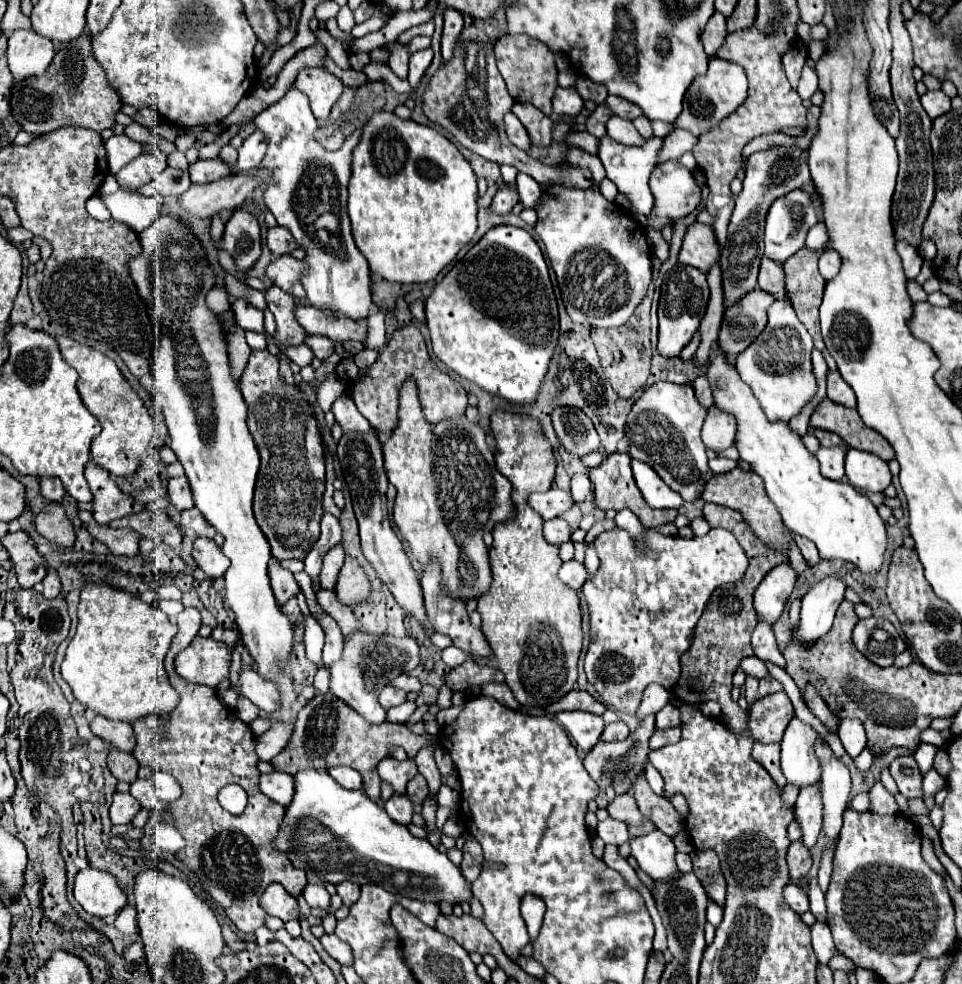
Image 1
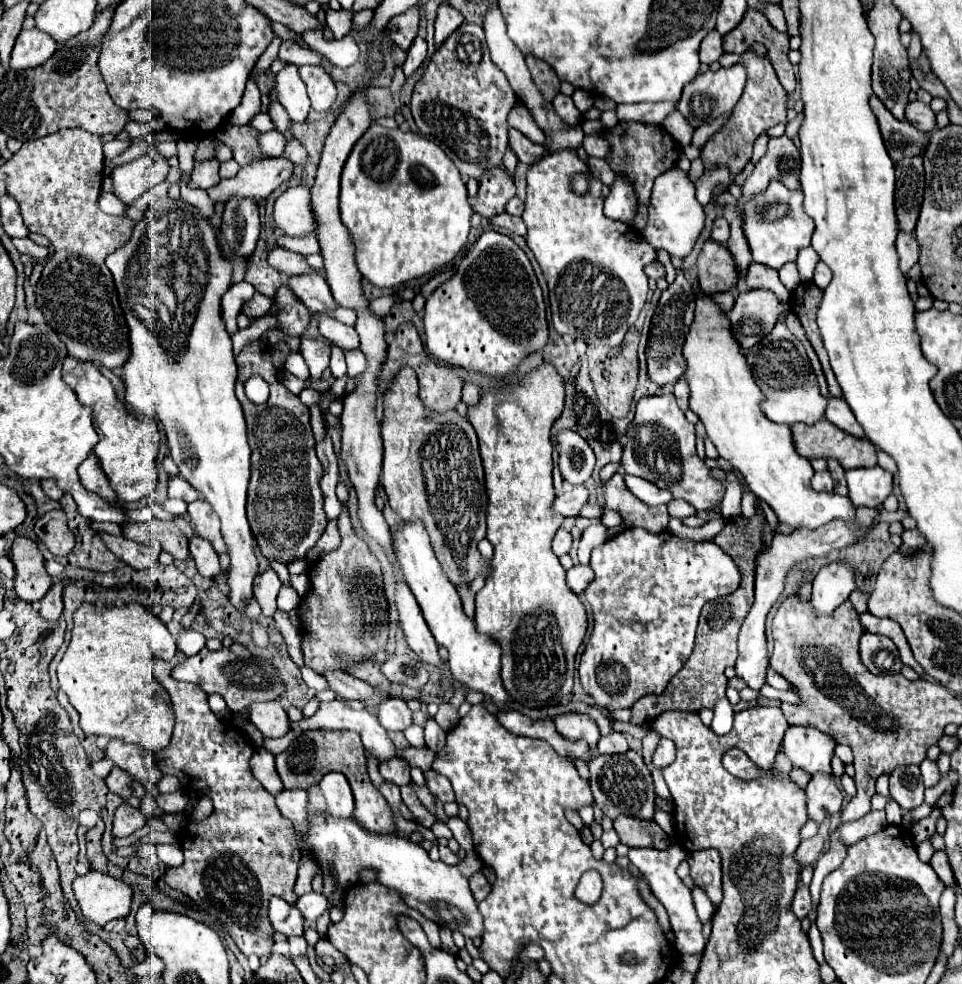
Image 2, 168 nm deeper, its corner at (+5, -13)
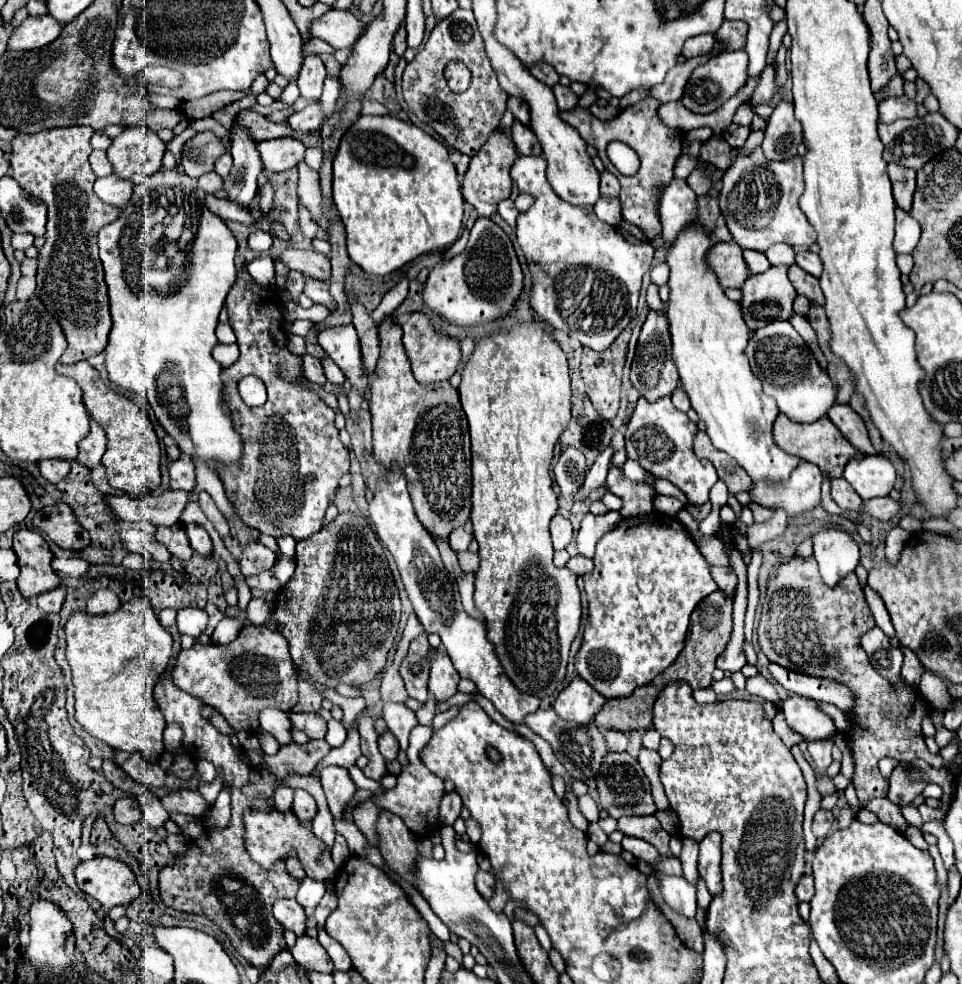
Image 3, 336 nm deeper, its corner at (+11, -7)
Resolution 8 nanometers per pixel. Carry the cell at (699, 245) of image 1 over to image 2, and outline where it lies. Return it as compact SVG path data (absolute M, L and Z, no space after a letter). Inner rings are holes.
M707 241L697 259L697 281L699 287L713 295L721 291L733 291L739 285L739 271L733 255L725 245Z

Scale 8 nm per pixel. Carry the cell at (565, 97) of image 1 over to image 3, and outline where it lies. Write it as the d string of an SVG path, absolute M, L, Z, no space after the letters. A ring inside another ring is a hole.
M559 83L553 87L553 93L557 97L557 105L559 105L561 111L571 111L577 105L577 101L579 101L579 97L569 87L563 87Z

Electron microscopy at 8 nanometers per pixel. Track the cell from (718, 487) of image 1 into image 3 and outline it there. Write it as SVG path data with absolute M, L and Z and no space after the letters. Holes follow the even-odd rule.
M657 495L655 497L655 511L657 513L663 513L663 515L669 515L669 517L675 517L677 511L683 509L683 503L675 497L665 497L665 495Z

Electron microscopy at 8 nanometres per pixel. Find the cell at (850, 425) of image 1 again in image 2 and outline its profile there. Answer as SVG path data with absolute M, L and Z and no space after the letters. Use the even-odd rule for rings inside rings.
M827 419L817 421L817 425L807 427L803 423L795 423L791 427L793 431L793 445L795 451L805 457L805 459L837 459L839 465L847 471L847 469L857 469L857 467L873 467L877 465L877 455L875 455L875 447L869 439L857 439L847 435L845 431L837 429L833 423L829 423Z

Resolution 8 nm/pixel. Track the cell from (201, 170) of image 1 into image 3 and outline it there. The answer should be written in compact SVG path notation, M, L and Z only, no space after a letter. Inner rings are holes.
M197 133L183 145L181 163L189 177L201 177L213 171L213 163L225 153L223 143L213 133Z

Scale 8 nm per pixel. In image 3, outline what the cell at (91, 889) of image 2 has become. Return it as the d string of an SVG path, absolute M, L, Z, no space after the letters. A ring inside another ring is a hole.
M95 857L77 865L75 879L77 887L85 895L99 901L105 909L129 905L135 897L139 897L139 883L135 873L123 861Z

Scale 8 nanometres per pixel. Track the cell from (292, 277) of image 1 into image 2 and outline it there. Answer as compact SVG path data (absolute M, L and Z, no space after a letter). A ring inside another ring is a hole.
M297 275L289 279L289 289L307 305L309 311L327 313L337 309L337 303L331 295L331 289L323 275Z

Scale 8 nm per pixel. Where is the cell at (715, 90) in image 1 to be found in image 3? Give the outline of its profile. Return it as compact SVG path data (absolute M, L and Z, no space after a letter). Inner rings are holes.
M741 49L741 51L721 51L721 55L717 55L717 57L709 59L707 63L699 65L691 73L691 77L685 85L685 93L683 93L681 103L689 111L703 113L703 115L719 109L727 99L731 99L745 85L745 81L747 81L747 63L749 61L747 61L747 51L745 49ZM715 85L723 85L723 89L715 87Z

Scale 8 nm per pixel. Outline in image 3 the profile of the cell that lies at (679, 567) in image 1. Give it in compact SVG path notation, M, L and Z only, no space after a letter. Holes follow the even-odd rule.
M659 513L647 519L621 519L619 525L601 537L593 557L595 569L583 575L589 599L589 621L583 643L575 657L577 673L603 697L627 697L637 687L651 683L683 651L689 627L689 615L697 603L717 589L711 577L711 565L697 549L689 531L673 519Z

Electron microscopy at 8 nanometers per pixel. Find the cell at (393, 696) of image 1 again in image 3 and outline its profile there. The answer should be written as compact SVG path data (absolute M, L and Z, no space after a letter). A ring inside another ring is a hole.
M385 703L381 717L385 719L391 733L397 737L401 751L407 751L409 731L417 725L415 713L411 709L407 709L403 703Z

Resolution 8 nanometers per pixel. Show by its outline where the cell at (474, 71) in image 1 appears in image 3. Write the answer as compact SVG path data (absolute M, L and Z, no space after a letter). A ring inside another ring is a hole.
M457 9L435 25L425 43L425 49L417 53L417 57L407 65L403 73L403 97L417 119L433 127L453 149L473 157L487 143L489 135L495 131L505 113L505 101L509 95L501 89L485 55L483 39L477 31L473 11ZM453 59L463 61L471 71L471 85L463 93L453 93L443 75L445 65Z

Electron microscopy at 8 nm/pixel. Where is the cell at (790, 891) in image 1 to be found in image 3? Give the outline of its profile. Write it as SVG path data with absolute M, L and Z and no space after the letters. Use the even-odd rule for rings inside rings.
M803 875L803 877L801 877L801 881L799 881L799 883L797 883L797 887L795 887L795 895L797 895L799 903L803 903L803 901L811 901L813 893L815 893L813 877L811 877L811 875Z

